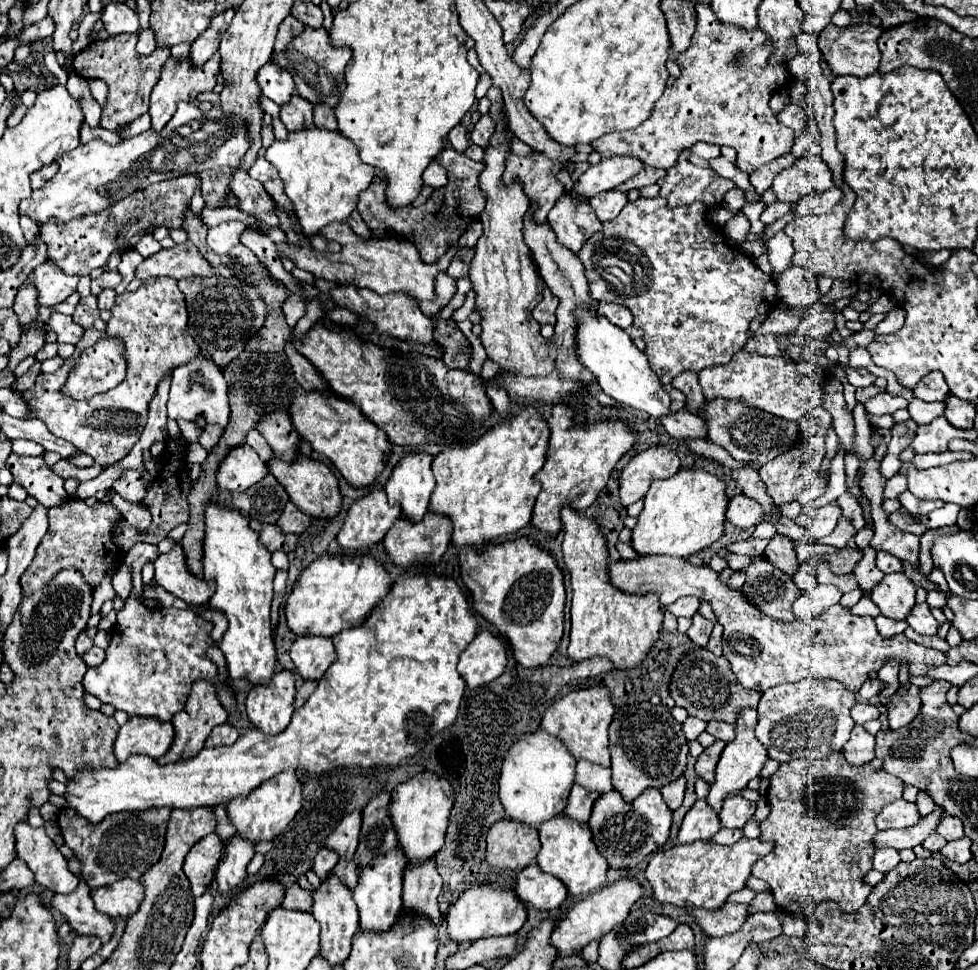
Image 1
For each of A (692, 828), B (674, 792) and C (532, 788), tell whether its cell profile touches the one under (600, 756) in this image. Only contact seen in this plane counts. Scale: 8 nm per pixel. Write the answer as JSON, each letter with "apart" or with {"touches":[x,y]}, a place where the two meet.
{"A":"apart","B":"apart","C":{"touches":[560,740]}}

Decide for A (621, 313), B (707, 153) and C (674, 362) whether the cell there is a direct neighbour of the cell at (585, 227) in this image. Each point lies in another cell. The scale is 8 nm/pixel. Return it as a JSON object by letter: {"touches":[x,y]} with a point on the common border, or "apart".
{"A":"apart","B":"apart","C":{"touches":[589,236]}}

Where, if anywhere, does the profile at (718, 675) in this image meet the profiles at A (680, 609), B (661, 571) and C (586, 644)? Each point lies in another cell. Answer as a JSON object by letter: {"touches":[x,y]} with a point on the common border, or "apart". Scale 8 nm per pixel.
{"A":"apart","B":{"touches":[737,678]},"C":"apart"}

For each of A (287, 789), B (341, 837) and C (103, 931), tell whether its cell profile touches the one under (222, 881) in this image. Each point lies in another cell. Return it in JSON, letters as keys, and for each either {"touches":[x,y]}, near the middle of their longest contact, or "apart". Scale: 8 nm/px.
{"A":{"touches":[245,838]},"B":"apart","C":"apart"}

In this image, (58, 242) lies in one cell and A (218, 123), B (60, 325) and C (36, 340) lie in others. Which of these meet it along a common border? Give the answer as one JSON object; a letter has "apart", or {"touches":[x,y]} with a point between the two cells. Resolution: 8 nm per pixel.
{"A":{"touches":[118,200]},"B":"apart","C":"apart"}

